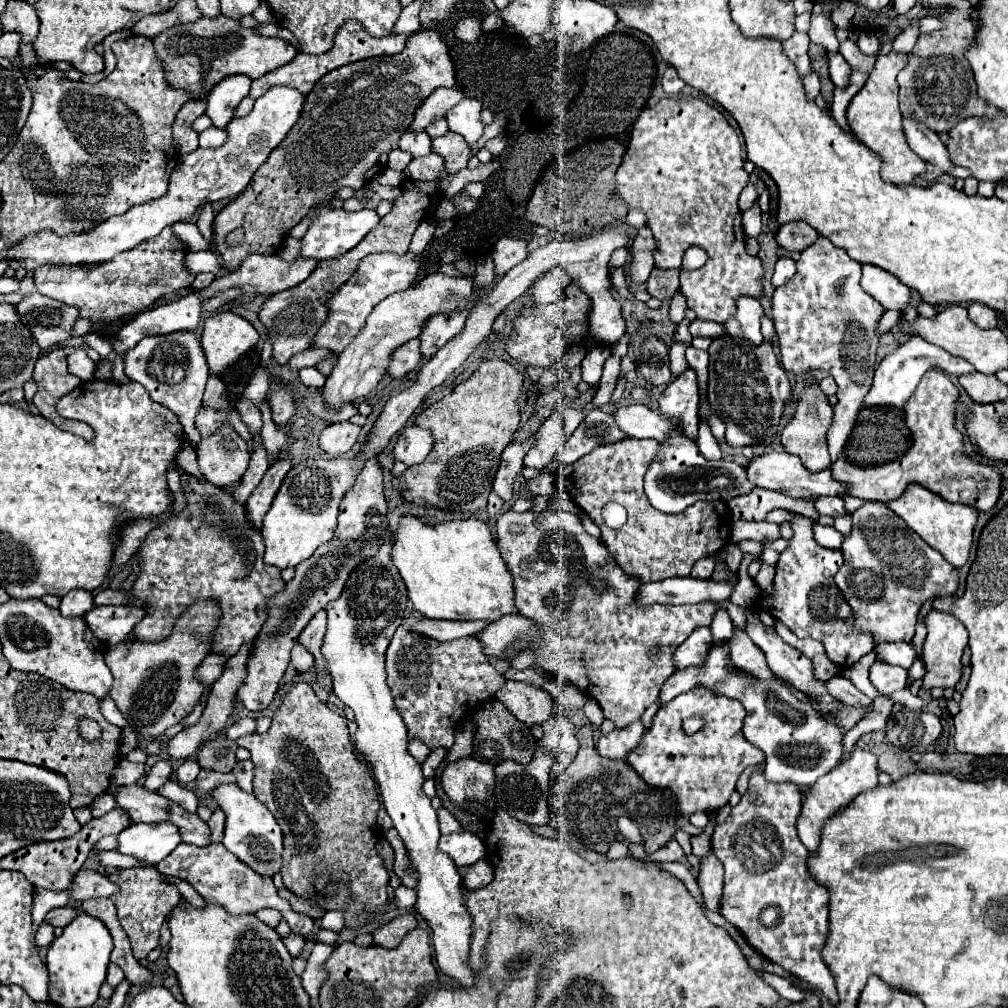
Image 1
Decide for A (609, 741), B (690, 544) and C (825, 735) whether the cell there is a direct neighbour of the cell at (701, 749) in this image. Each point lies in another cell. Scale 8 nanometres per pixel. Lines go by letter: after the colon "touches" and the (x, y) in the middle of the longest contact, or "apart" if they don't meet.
A: touches (637, 745)
B: apart
C: touches (728, 697)

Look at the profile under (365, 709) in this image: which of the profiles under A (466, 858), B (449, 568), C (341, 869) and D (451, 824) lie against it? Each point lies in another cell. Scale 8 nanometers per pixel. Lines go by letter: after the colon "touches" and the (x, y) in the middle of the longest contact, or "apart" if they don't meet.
A: touches (445, 853)
B: touches (398, 572)
C: touches (359, 756)
D: touches (438, 821)

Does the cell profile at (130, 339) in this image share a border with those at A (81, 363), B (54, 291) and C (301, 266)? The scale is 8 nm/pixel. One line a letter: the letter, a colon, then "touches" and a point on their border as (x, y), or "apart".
A: apart
B: touches (141, 311)
C: touches (204, 302)

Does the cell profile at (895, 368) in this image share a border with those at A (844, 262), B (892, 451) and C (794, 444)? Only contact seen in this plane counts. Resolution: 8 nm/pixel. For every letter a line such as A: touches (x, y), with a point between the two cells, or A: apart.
A: touches (871, 383)
B: touches (884, 405)
C: apart

